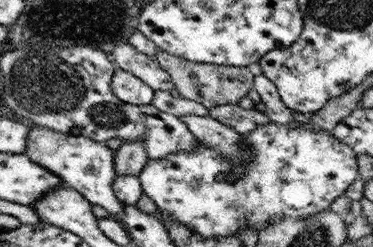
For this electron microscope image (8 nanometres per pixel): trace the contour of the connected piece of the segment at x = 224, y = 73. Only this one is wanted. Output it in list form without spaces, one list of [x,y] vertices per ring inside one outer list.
[[[158,50],[154,61],[157,65],[168,73],[173,82],[173,88],[178,91],[180,98],[192,100],[202,108],[212,108],[222,105],[237,105],[247,92],[253,88],[253,75],[246,67],[229,67],[224,65],[194,63],[183,58],[172,56],[167,52]]]

